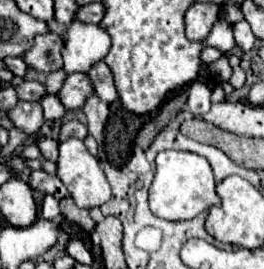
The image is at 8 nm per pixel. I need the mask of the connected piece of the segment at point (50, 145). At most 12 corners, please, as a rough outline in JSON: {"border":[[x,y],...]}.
{"border":[[41,137],[37,147],[47,161],[57,161],[57,141]]}

